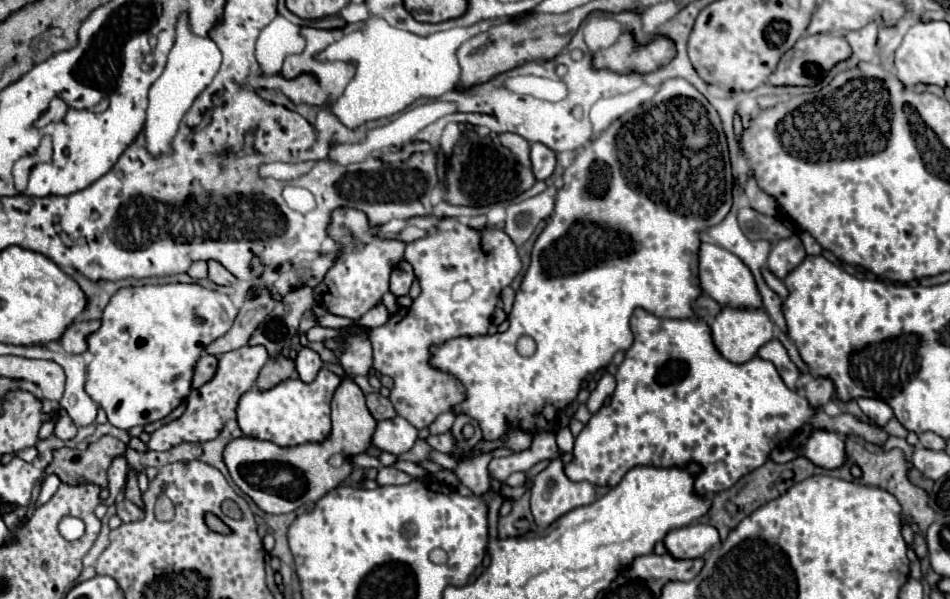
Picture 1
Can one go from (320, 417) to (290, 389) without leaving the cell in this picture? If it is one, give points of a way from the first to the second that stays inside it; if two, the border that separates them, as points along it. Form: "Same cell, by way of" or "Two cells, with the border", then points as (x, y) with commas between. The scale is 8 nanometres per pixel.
Same cell, by way of (305, 406)

